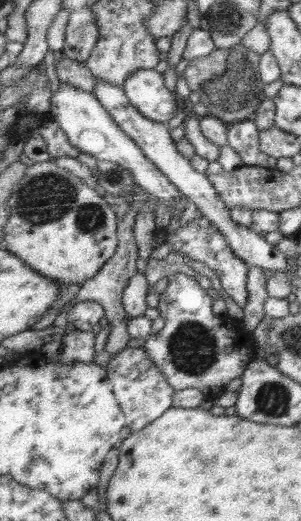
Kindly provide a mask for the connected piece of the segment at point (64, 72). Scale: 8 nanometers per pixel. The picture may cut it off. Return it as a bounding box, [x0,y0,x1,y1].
[54,52,96,93]

